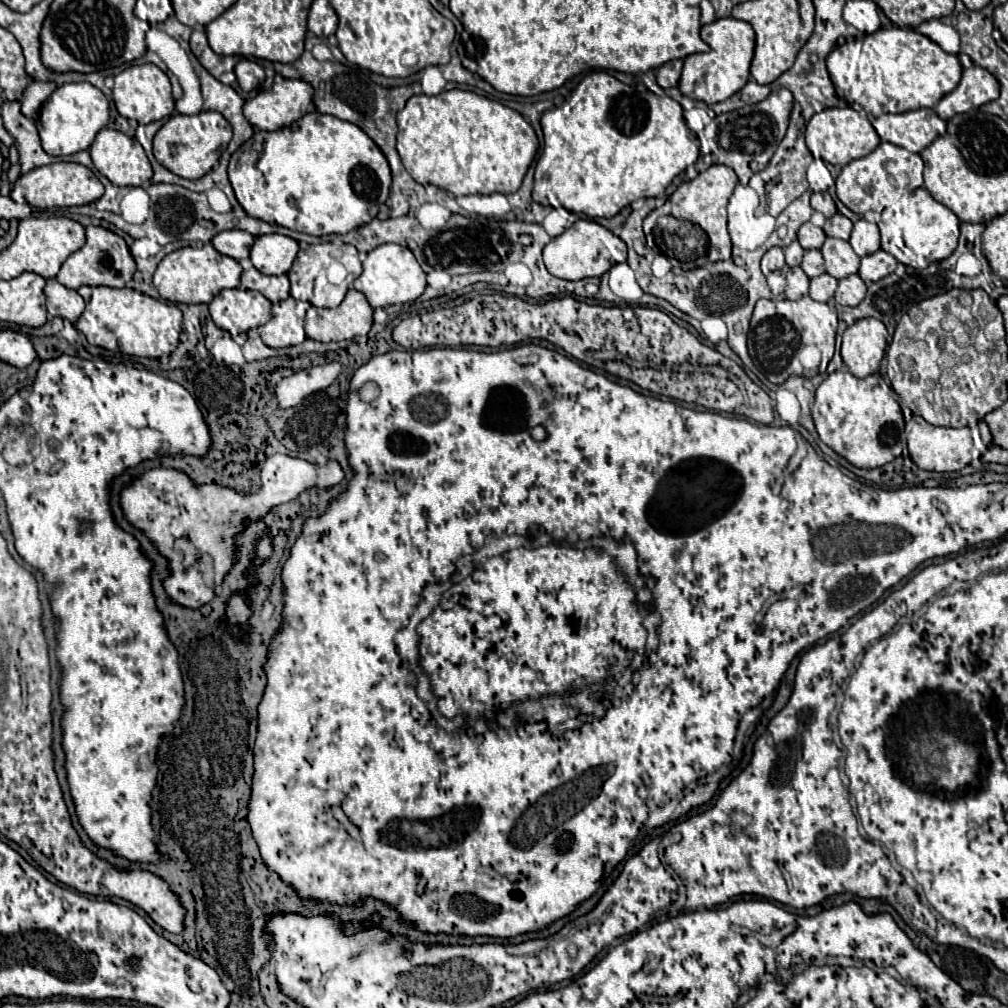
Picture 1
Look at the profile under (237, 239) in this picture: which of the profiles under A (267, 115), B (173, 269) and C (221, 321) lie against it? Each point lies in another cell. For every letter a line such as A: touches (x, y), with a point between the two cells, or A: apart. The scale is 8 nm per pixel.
A: apart
B: touches (225, 254)
C: apart

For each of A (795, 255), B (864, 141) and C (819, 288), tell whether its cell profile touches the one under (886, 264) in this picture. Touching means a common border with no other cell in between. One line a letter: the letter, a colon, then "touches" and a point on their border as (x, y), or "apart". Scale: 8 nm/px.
A: apart
B: apart
C: apart

